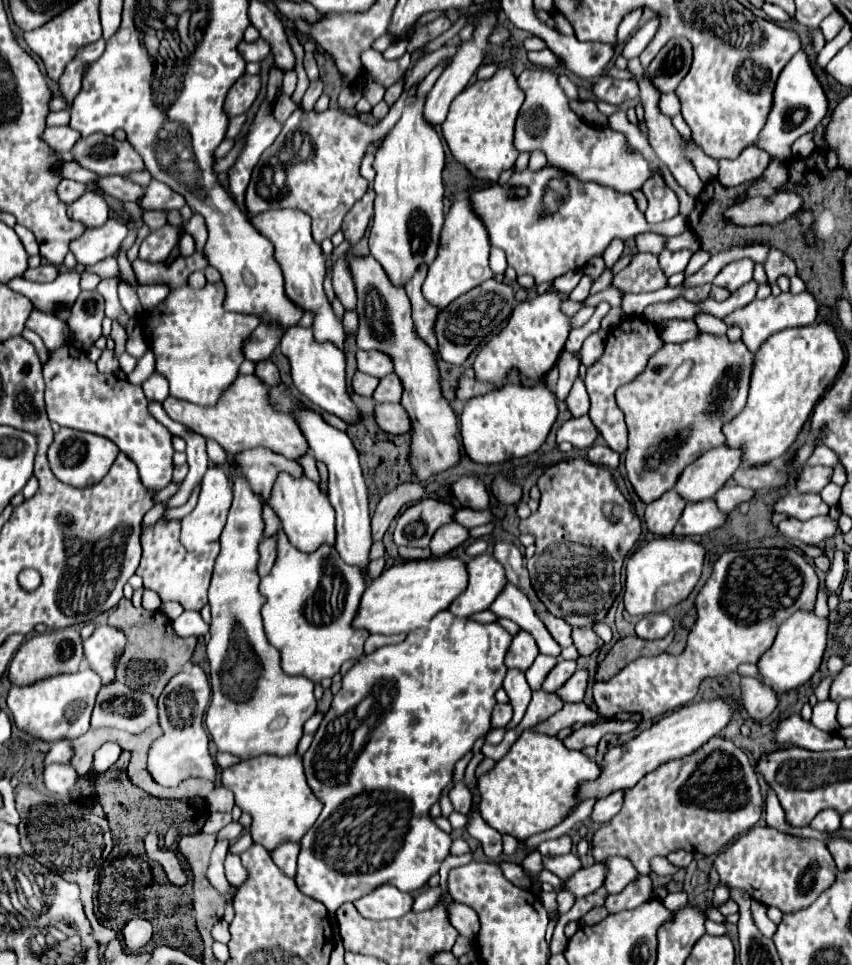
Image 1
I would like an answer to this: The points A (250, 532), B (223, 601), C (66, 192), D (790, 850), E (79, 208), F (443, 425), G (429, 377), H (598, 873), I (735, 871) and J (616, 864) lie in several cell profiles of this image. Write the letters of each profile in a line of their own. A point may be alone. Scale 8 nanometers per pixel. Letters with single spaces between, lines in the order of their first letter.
A B
C
D I
E
F G
H
J

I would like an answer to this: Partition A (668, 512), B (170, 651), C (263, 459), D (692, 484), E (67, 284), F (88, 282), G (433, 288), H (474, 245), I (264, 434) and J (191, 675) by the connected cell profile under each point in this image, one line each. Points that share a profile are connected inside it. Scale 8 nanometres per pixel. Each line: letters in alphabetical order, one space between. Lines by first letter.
A
B
C
D
E
F
G H
I
J

